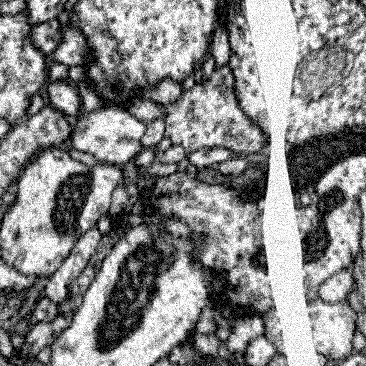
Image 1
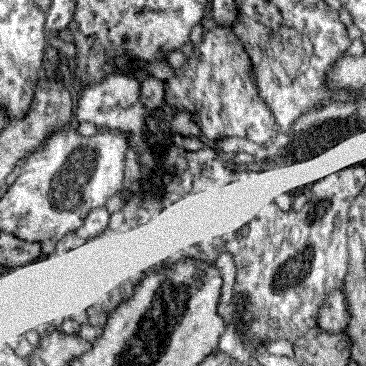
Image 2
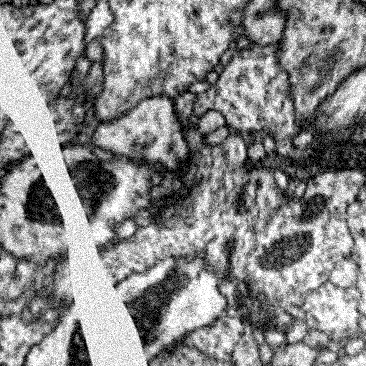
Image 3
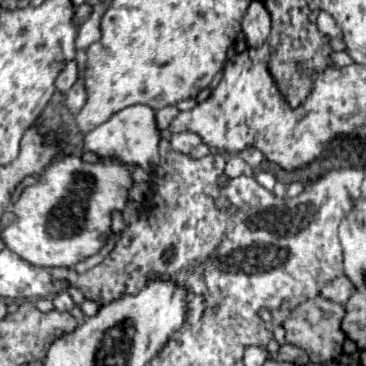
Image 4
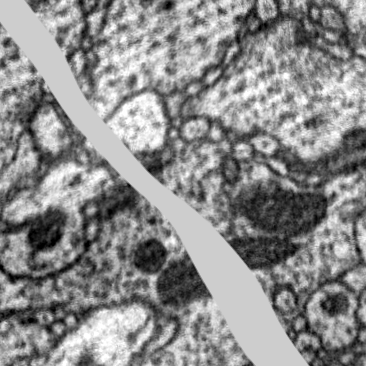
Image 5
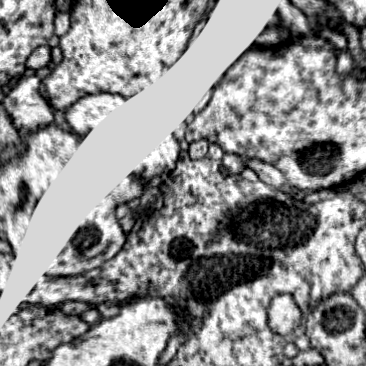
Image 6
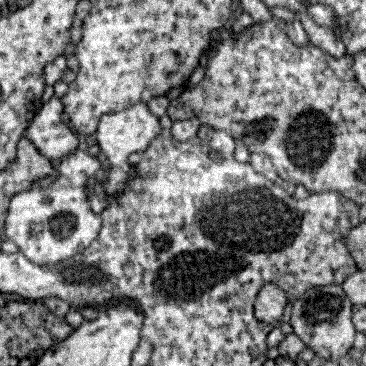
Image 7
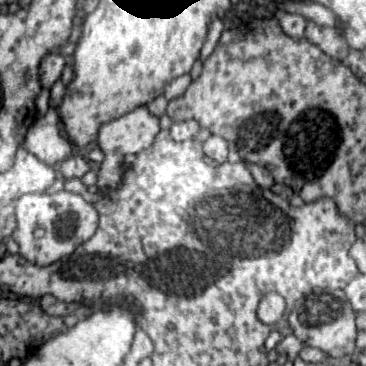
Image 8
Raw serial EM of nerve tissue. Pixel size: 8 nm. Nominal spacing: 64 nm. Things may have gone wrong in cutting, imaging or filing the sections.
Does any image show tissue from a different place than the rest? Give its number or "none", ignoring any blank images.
none

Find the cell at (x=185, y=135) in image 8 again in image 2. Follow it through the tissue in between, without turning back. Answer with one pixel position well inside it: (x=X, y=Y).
(x=185, y=125)

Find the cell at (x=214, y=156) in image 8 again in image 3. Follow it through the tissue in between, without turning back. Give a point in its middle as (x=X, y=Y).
(x=256, y=152)

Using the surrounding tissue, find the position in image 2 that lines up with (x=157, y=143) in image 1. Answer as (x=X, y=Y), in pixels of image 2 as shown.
(x=160, y=107)

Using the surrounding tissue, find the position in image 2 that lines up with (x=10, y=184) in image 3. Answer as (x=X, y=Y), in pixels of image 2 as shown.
(x=31, y=173)

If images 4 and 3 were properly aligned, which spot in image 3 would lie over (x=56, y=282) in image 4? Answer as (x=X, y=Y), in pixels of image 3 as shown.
(x=33, y=279)

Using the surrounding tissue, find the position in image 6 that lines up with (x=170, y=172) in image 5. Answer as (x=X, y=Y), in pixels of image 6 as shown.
(x=181, y=190)

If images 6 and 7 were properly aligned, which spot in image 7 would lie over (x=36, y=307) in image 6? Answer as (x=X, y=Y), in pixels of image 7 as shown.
(x=26, y=303)

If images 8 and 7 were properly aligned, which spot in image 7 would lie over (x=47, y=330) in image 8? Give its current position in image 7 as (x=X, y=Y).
(x=54, y=333)

